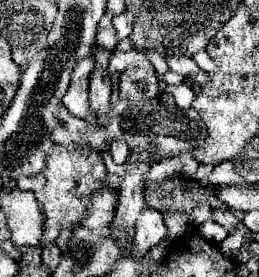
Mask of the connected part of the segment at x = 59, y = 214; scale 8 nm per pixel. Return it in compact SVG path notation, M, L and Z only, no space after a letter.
M61 103L59 125L51 131L51 141L63 147L53 149L51 155L47 155L47 165L39 175L23 177L19 189L35 191L35 197L45 211L45 227L75 227L83 219L93 193L107 187L107 169L97 151L109 149L111 139L103 127L95 127L83 119L77 119Z

